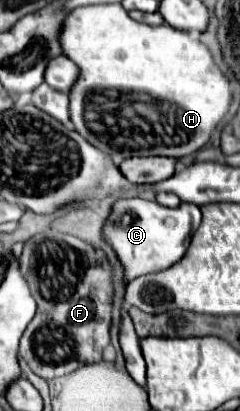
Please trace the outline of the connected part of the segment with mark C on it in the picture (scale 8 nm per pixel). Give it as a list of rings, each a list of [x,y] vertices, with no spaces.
[[[119,198],[103,226],[103,240],[113,248],[123,266],[123,282],[173,266],[183,258],[191,240],[191,212],[195,212],[195,230],[201,222],[201,210],[195,204],[181,202],[177,208],[167,208],[143,198]]]

